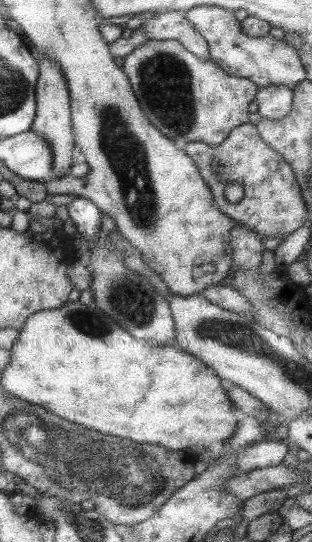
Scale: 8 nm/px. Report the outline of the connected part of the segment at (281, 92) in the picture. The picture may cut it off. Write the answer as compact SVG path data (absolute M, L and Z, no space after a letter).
M282 85L259 88L255 96L261 118L282 119L292 109L293 89Z

